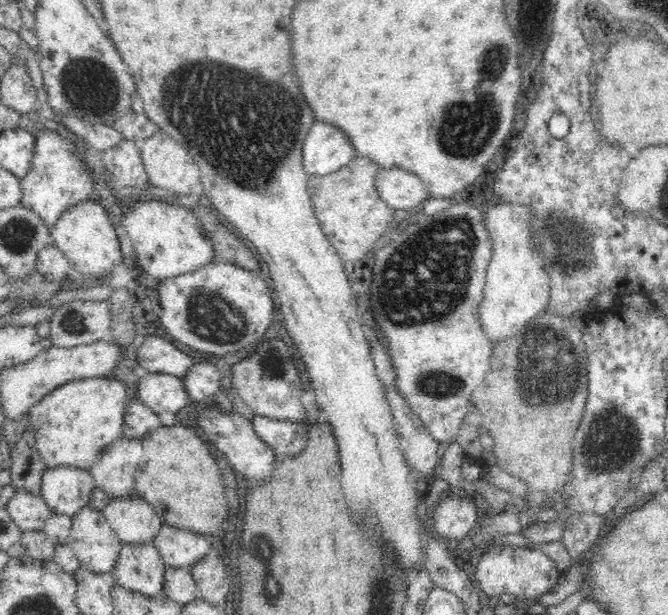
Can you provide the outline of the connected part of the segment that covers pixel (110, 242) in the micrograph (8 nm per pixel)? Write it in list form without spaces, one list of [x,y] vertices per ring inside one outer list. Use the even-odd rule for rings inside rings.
[[[86,200],[72,206],[54,224],[51,228],[52,244],[65,254],[74,276],[100,278],[110,275],[118,264],[124,264],[125,259],[122,258],[120,242],[115,232],[116,222],[105,203]]]

